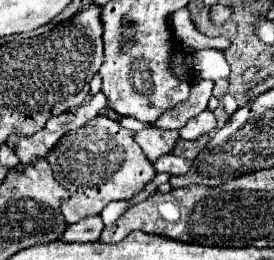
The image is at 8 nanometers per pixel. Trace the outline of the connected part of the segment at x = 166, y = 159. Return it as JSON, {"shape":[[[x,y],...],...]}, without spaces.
{"shape":[[[165,154],[153,162],[153,168],[155,172],[167,172],[171,176],[181,176],[191,168],[191,160],[179,158],[175,154]]]}

